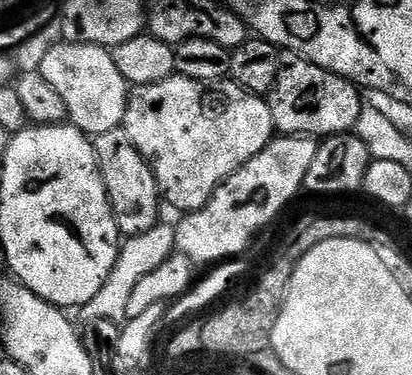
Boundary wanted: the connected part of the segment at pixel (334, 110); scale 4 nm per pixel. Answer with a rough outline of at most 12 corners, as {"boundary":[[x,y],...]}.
{"boundary":[[284,56],[269,94],[280,134],[352,132],[360,86]]}

